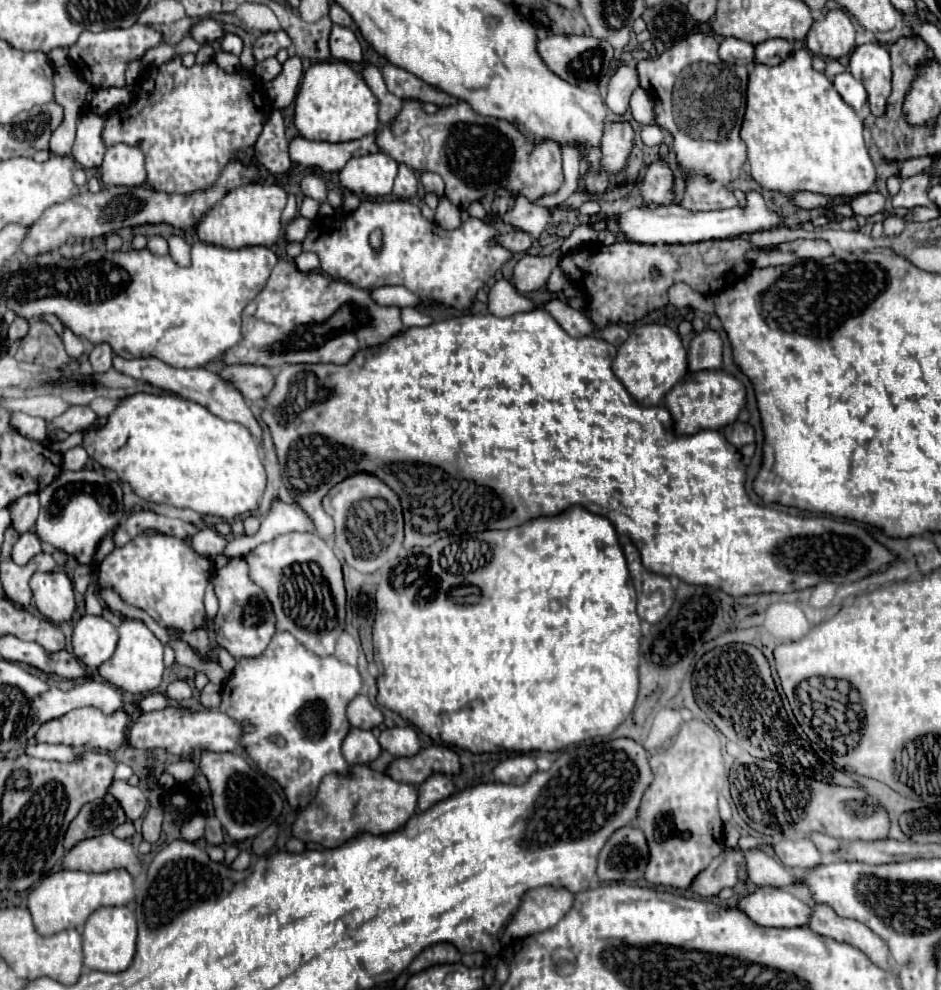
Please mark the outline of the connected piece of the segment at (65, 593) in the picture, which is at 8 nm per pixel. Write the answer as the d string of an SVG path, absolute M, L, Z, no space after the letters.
M37 572L31 578L31 590L33 590L33 600L37 610L53 624L63 624L73 618L75 596L73 596L73 584L67 578L67 574Z

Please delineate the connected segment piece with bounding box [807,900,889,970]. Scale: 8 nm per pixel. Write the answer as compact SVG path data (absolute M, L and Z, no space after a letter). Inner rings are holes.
M813 900L809 904L811 904L811 922L807 926L815 934L827 936L837 942L851 944L859 948L861 952L865 952L871 962L889 970L887 944L877 934L873 934L865 924L837 916L835 910L831 910L831 906L819 906L819 902L813 902Z

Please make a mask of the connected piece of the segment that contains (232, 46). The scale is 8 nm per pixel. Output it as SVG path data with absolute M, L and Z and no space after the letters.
M229 32L229 34L225 34L225 38L223 38L223 42L221 42L221 48L239 56L239 54L241 54L241 48L243 48L243 40L241 40L241 36Z

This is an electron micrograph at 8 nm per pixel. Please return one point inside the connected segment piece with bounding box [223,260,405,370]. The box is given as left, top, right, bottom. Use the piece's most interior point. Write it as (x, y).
(299, 316)

